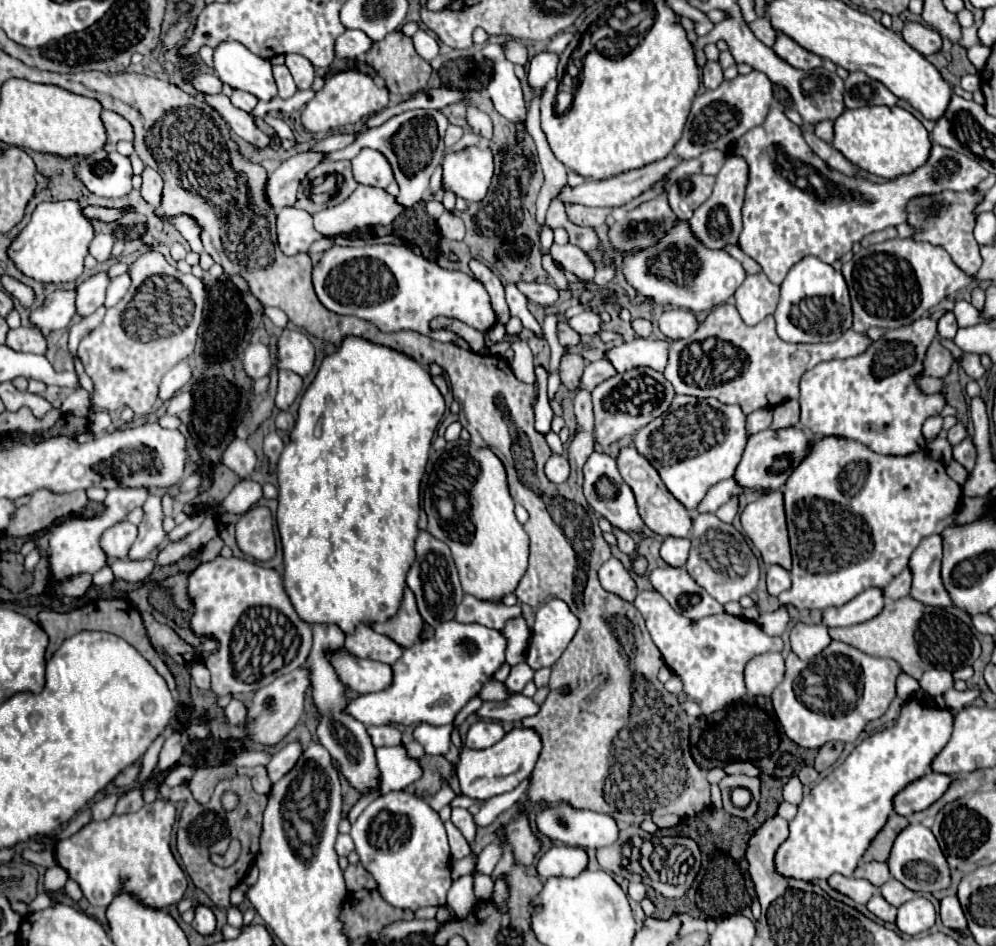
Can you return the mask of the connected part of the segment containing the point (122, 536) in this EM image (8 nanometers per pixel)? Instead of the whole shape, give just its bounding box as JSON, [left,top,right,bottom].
[101,520,137,560]

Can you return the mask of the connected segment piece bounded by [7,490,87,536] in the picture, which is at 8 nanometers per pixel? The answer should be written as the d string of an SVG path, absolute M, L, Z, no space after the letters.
M37 490L31 496L31 502L17 510L17 516L11 520L7 534L29 536L41 532L49 528L55 518L79 512L85 504L87 496L83 490L75 490L71 494L51 494L51 490Z

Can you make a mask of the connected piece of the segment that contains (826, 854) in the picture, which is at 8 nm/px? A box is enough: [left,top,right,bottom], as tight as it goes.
[775,700,953,880]

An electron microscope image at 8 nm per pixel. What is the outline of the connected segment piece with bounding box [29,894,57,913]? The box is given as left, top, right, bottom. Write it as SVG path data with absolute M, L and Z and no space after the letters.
M39 894L31 904L29 904L29 913L35 912L35 910L43 910L43 908L49 908L54 906L57 901L53 900L49 894Z

